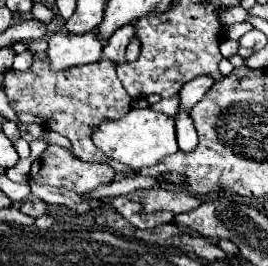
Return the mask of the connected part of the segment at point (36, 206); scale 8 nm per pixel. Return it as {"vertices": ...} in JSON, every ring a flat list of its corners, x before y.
{"vertices":[[39,198,25,200,25,202,21,202,17,208,19,208,19,212,23,212,23,214,27,214,27,216,33,216,33,218,39,218,39,216,43,216,43,214,47,212,47,204,41,202]]}

